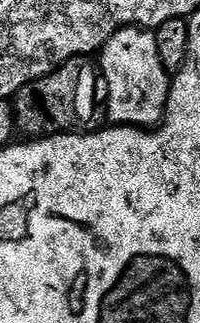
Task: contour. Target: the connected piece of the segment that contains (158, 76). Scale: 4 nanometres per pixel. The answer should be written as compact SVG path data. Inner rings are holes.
M121 27L102 48L100 58L100 75L104 80L104 103L106 99L109 122L123 127L157 128L166 113L172 75L164 69L164 65L160 65L153 30Z

